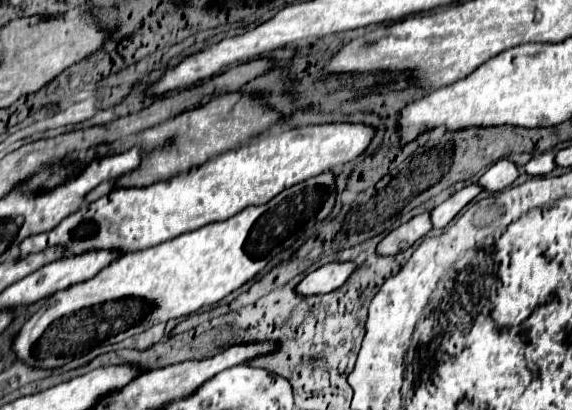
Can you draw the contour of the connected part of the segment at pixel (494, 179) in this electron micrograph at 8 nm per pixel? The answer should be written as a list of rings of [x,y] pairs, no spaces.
[[[501,159],[479,177],[479,185],[483,185],[485,191],[493,193],[509,187],[517,177],[519,177],[519,167],[507,159]]]

